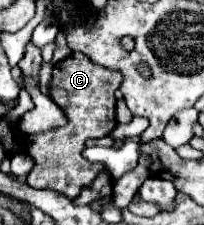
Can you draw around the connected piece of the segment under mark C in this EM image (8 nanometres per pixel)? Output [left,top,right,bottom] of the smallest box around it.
[27,52,121,200]

